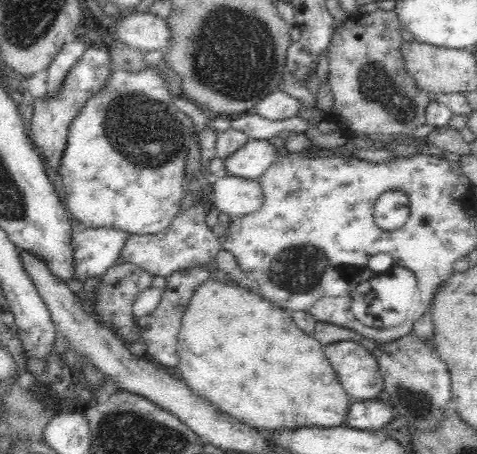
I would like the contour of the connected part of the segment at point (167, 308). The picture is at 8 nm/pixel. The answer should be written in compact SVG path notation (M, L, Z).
M201 265L193 266L186 270L177 270L171 276L165 277L165 288L161 288L161 298L159 304L155 306L155 310L151 314L145 314L141 318L136 318L137 326L140 329L140 337L147 345L146 356L152 359L157 365L166 367L170 371L175 372L175 367L179 362L179 355L177 351L178 346L178 331L180 330L181 318L185 312L185 306L191 292L208 280L211 276L211 271Z

